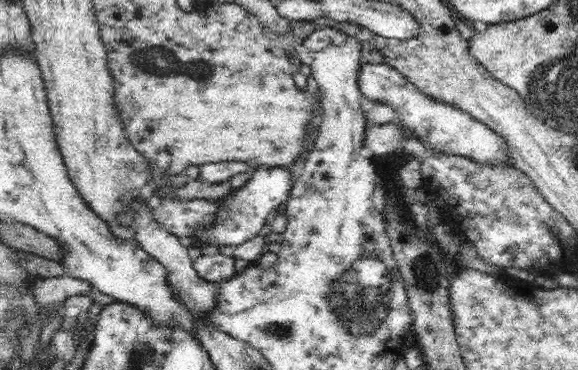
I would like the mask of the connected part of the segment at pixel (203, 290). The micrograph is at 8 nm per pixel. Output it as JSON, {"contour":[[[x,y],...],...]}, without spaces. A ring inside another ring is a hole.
{"contour":[[[137,201],[135,208],[137,210],[137,217],[133,223],[136,229],[136,242],[145,251],[148,251],[153,257],[163,263],[167,270],[171,272],[171,284],[175,286],[175,290],[181,292],[185,304],[194,311],[209,310],[216,301],[216,287],[215,283],[206,281],[199,276],[195,270],[194,263],[191,260],[190,252],[184,240],[177,235],[169,233],[167,230],[157,226],[157,222],[151,218],[151,212],[148,211],[150,204],[145,205],[143,202]]]}

